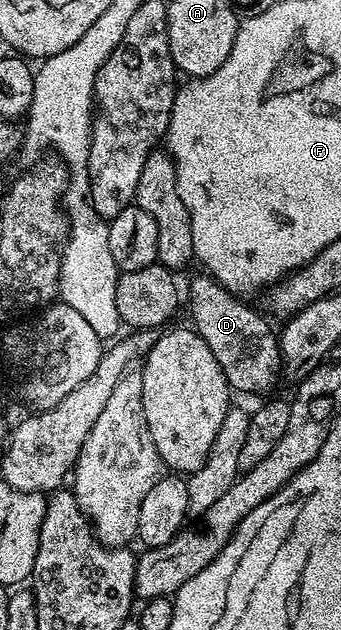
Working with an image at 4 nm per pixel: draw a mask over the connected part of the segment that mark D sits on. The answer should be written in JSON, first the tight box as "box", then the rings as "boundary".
{"box":[189,275,282,393],"boundary":[[[200,275],[189,281],[189,313],[193,316],[192,328],[196,329],[198,335],[211,347],[211,355],[223,367],[223,375],[227,379],[230,390],[241,393],[265,393],[277,381],[277,373],[282,372],[281,346],[278,334],[272,329],[255,310],[249,305],[244,305],[242,298],[236,293],[230,293],[224,289],[214,277]]]}

